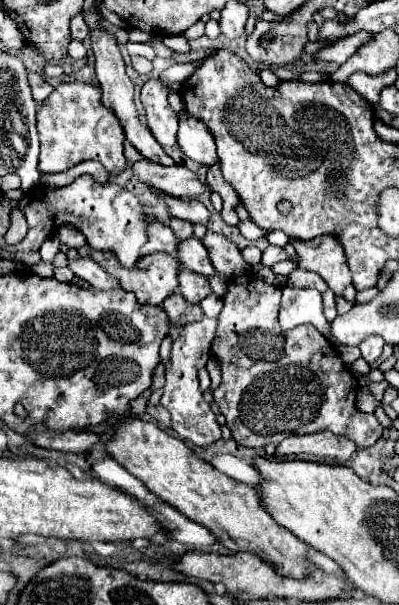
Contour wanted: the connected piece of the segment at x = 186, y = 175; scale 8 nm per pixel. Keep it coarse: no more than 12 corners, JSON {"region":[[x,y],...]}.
{"region":[[132,164],[144,184],[194,200],[210,190],[186,166]]}

